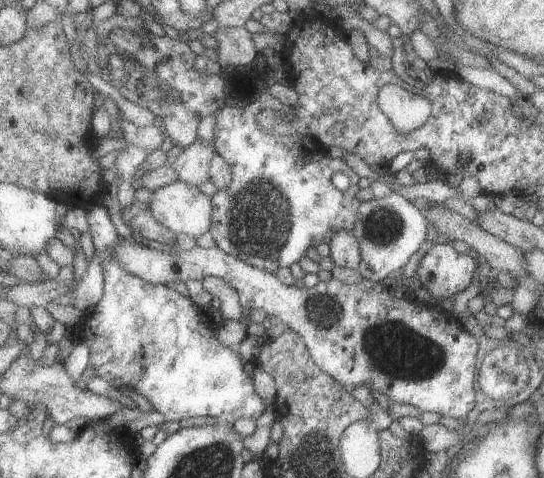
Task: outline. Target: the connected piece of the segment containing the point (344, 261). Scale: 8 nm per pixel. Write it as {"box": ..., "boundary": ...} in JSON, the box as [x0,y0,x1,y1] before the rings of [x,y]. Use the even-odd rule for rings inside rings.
{"box":[329,230,362,269],"boundary":[[[339,230],[329,243],[332,261],[339,267],[356,269],[360,267],[362,249],[360,241],[349,230]]]}

